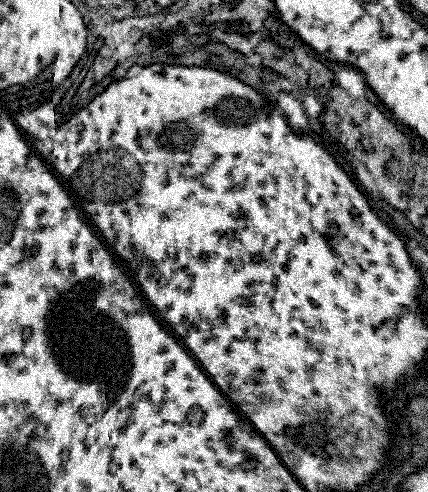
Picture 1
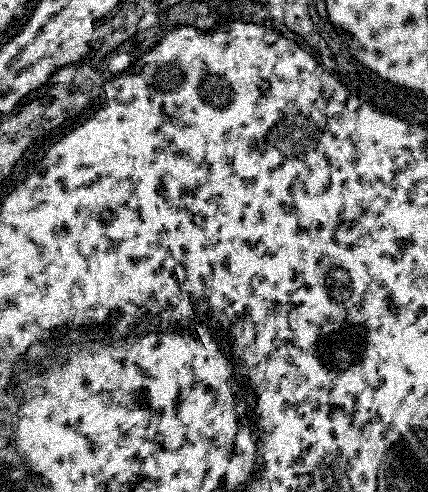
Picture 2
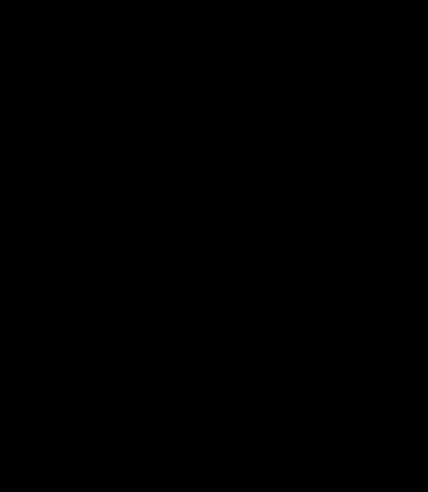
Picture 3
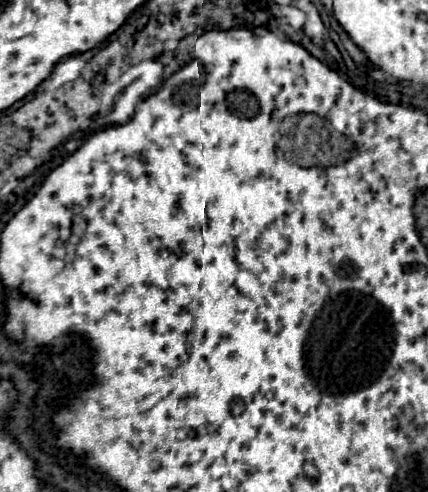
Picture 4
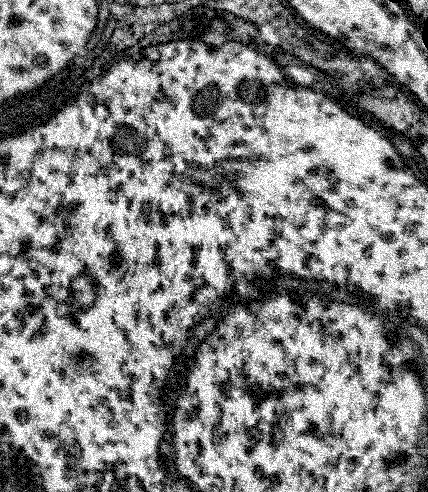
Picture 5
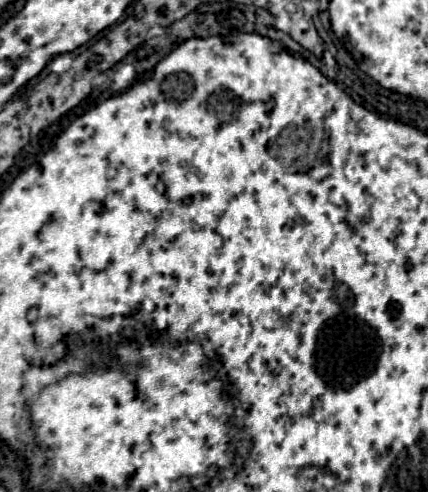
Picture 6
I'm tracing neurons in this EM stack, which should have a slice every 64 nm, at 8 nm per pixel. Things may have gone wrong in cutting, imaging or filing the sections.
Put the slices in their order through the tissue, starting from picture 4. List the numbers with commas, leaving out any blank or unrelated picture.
4, 1, 6, 2, 5

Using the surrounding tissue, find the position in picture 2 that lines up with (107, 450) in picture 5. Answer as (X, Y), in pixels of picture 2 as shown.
(320, 435)

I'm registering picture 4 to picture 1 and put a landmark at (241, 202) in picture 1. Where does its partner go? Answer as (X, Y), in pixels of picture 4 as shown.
(181, 192)

